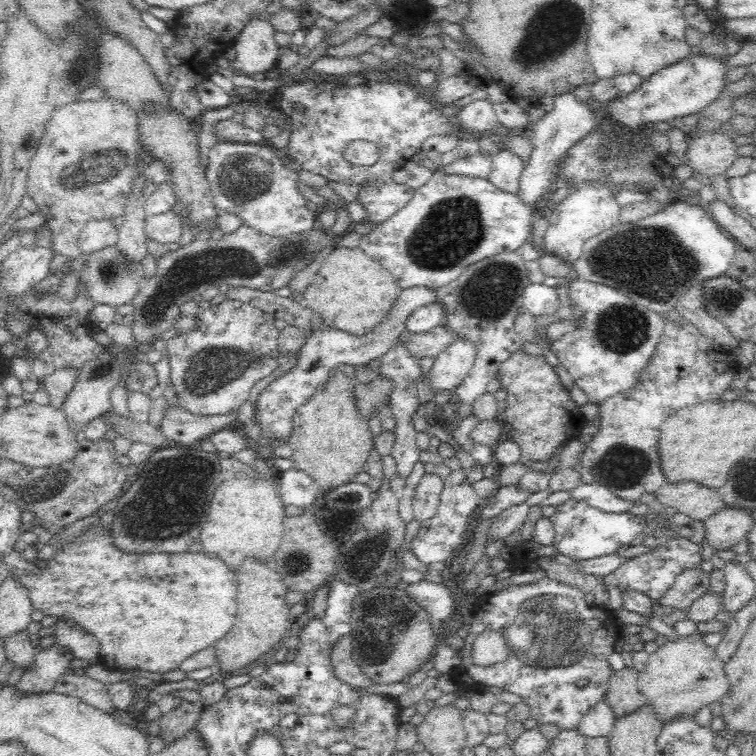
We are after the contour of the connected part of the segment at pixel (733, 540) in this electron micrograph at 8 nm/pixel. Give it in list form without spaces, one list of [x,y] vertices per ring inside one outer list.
[[[735,507],[720,510],[703,523],[706,542],[714,551],[728,550],[742,542],[754,526],[750,510]]]

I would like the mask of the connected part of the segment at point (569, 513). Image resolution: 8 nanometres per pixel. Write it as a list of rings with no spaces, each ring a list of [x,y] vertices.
[[[566,500],[558,506],[556,513],[549,518],[554,525],[554,549],[560,555],[576,561],[584,561],[603,555],[616,553],[624,545],[630,546],[632,540],[643,534],[645,518],[630,512],[601,512],[582,501]]]

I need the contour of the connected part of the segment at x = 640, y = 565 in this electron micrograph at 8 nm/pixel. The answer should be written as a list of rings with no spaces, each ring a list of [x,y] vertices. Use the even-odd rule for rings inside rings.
[[[678,535],[674,539],[665,537],[662,545],[653,549],[652,552],[646,552],[646,554],[626,560],[618,570],[614,570],[612,574],[608,574],[604,578],[605,588],[602,589],[608,592],[609,610],[614,612],[623,608],[621,596],[622,592],[626,592],[626,590],[641,592],[653,601],[660,600],[672,588],[672,584],[684,570],[701,568],[702,552],[702,546],[693,544],[688,538],[681,538]]]

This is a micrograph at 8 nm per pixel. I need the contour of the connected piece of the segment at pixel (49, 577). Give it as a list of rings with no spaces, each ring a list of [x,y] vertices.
[[[99,523],[96,528],[86,532],[80,538],[64,547],[60,547],[60,550],[53,556],[53,558],[46,562],[40,562],[41,569],[40,576],[27,572],[20,578],[15,576],[15,580],[20,581],[26,589],[28,589],[28,595],[32,601],[32,606],[36,610],[40,610],[44,614],[50,616],[57,616],[56,618],[64,617],[64,619],[70,619],[70,622],[74,624],[82,624],[84,630],[88,630],[90,634],[94,634],[95,638],[99,641],[99,656],[98,661],[105,668],[115,669],[120,671],[127,671],[131,669],[149,670],[150,672],[168,672],[169,670],[178,669],[180,662],[190,658],[194,652],[198,650],[204,650],[208,646],[212,646],[216,640],[220,640],[234,624],[236,620],[236,586],[238,586],[238,580],[236,580],[236,574],[226,568],[222,564],[220,558],[216,556],[210,556],[210,554],[124,554],[121,549],[118,549],[116,545],[112,544],[112,535],[110,535],[110,528],[103,529]]]

